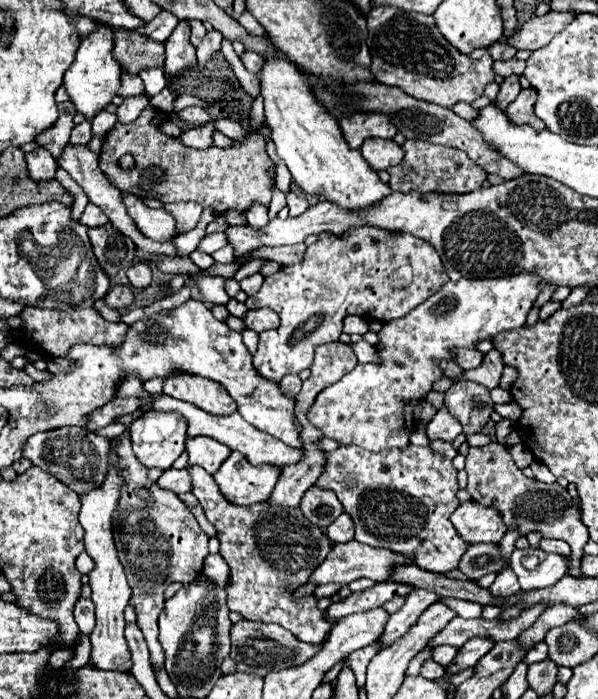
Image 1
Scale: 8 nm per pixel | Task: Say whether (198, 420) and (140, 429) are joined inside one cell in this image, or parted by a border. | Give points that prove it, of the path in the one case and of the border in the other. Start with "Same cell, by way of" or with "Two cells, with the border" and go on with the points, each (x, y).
Two cells, with the border (152, 409), (160, 411), (173, 411), (182, 414), (184, 416), (184, 419), (188, 421), (188, 437)

